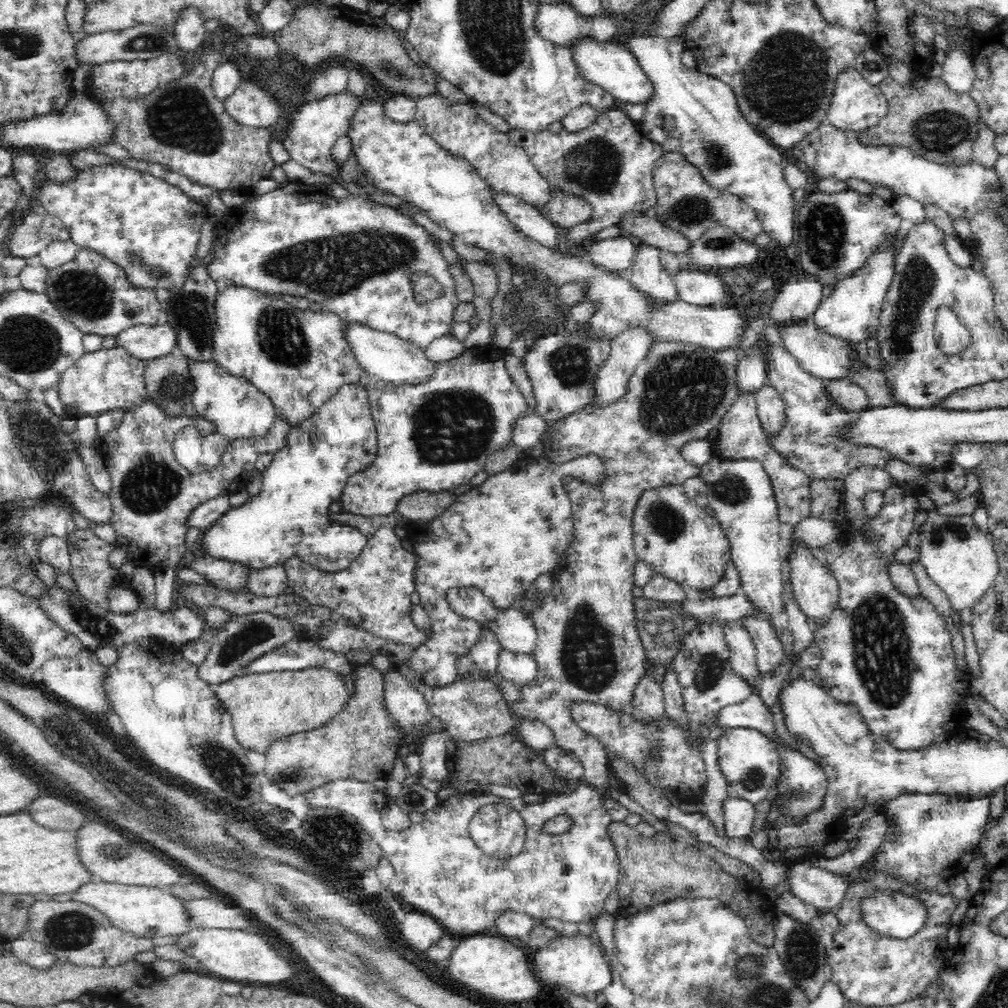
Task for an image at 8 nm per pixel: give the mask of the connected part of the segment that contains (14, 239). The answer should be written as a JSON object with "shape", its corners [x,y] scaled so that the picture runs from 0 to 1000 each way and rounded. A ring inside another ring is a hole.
{"shape":[[[30,210],[24,216],[20,215],[18,224],[12,228],[10,251],[30,259],[36,257],[52,238],[67,236],[67,228],[58,214]]]}

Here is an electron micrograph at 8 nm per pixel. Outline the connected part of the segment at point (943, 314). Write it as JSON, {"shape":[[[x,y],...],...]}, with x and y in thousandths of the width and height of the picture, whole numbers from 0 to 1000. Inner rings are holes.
{"shape":[[[933,305],[928,335],[935,350],[954,350],[960,346],[962,328],[952,320],[946,310],[940,308],[940,305]]]}

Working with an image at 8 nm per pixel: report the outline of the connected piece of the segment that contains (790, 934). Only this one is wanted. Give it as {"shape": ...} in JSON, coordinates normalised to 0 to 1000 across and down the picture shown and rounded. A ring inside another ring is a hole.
{"shape":[[[769,905],[768,914],[769,934],[767,938],[782,964],[785,964],[791,975],[798,980],[804,993],[808,993],[822,968],[819,942],[817,937],[813,935],[813,927],[804,915],[796,915],[779,905]]]}

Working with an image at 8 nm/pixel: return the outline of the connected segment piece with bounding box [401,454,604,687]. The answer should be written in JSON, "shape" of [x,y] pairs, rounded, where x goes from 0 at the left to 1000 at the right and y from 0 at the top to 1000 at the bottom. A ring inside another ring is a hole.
{"shape":[[[538,450],[536,458],[526,454],[514,455],[510,460],[506,461],[504,464],[498,466],[498,468],[492,468],[487,470],[478,480],[472,481],[464,490],[456,491],[456,494],[452,496],[452,500],[448,500],[446,504],[438,512],[424,518],[423,520],[415,520],[413,518],[406,518],[405,521],[402,521],[402,527],[404,534],[408,535],[411,540],[410,547],[416,549],[417,556],[419,559],[416,560],[415,569],[412,571],[412,585],[416,588],[418,592],[418,598],[421,600],[421,603],[424,603],[425,609],[428,611],[428,623],[432,624],[432,627],[435,629],[431,630],[427,635],[424,635],[424,638],[421,638],[418,642],[412,643],[410,647],[407,647],[405,651],[402,652],[400,663],[405,666],[405,673],[409,674],[409,679],[413,680],[423,680],[426,682],[443,682],[446,681],[450,676],[453,675],[453,669],[450,659],[450,650],[448,647],[459,647],[460,649],[464,648],[464,643],[468,641],[468,637],[472,635],[474,629],[478,623],[476,620],[461,614],[459,611],[453,610],[451,607],[446,605],[446,602],[440,597],[440,587],[444,583],[448,583],[449,580],[455,581],[468,581],[471,580],[474,583],[479,585],[479,588],[490,598],[494,599],[498,603],[501,600],[508,600],[511,597],[515,597],[519,593],[519,585],[523,584],[534,571],[542,569],[542,567],[547,568],[551,564],[551,561],[556,558],[556,554],[563,540],[565,540],[568,535],[568,508],[565,506],[565,497],[564,493],[561,489],[561,484],[558,482],[558,474],[562,470],[568,470],[577,476],[582,476],[583,478],[594,478],[596,472],[599,469],[599,464],[596,462],[593,453],[589,451],[576,452],[563,458],[546,456],[542,451]]]}

